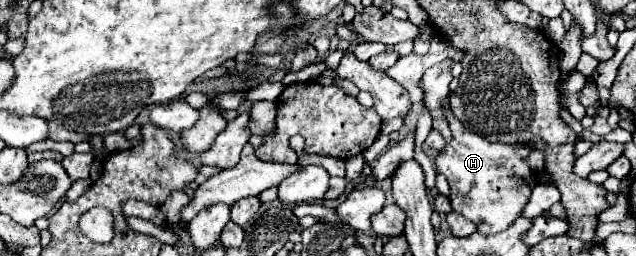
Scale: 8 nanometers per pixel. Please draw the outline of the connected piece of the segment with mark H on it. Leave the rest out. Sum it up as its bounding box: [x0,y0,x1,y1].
[435,99,539,235]

